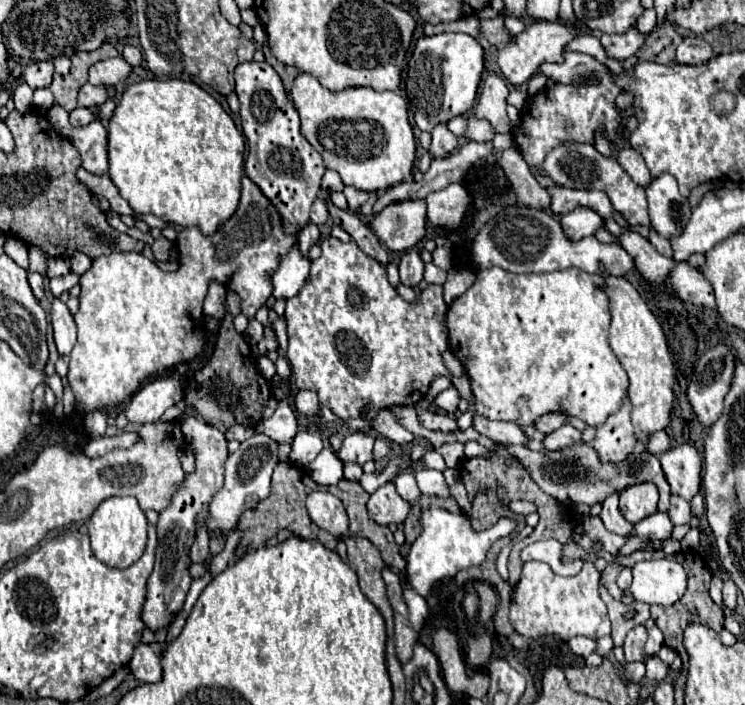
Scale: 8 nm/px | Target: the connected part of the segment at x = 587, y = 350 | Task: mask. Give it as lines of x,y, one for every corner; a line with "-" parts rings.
491,267
477,273
475,285
457,297
447,311
449,347
471,377
475,395
475,403
457,419
457,433
469,429
475,411
489,419
513,421
517,425
533,425
537,417
557,411
597,427
619,409
627,395
629,379
607,341
611,315
609,299
601,285
601,275
589,275
581,269
515,275

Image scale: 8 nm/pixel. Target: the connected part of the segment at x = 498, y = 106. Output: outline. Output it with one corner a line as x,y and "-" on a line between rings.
489,73
487,79
483,81
479,103
475,107
475,117
489,121
497,133
509,131
509,117
505,111
507,95
509,95
509,89
505,79
495,73

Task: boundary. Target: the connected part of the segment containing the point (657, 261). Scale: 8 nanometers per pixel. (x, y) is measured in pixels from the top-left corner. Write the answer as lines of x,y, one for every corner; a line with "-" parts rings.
627,229
627,233
621,237
621,247
629,251
629,255
633,255
633,261
637,263
637,271
649,283
665,287
665,279
675,267
673,259
667,259
661,253
657,253
655,247
633,229

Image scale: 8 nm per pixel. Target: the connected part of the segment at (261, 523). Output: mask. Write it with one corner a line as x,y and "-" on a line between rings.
277,463
275,471
273,471
273,479
271,479
269,497
263,499
255,509
245,511
245,515
241,515
241,523
237,523
237,529
243,531
243,537
241,537
241,541
235,549
235,555
243,557
247,551
263,547
265,541
275,537
279,529
289,529
297,537
311,539
311,541
321,541
327,549
335,549
337,539
327,531
319,531
319,527
309,519
309,515
305,511
305,499
315,489
317,489
317,485
307,477
307,473
303,469
293,467
291,463

